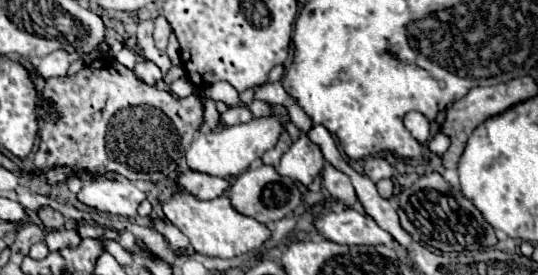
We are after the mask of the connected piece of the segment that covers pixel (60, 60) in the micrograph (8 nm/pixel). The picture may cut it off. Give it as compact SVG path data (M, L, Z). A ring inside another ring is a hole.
M56 50L48 56L42 58L42 62L36 64L36 76L38 78L52 78L52 76L64 76L66 70L68 70L68 64L74 62L74 60L80 60L76 54L68 54L64 50Z

